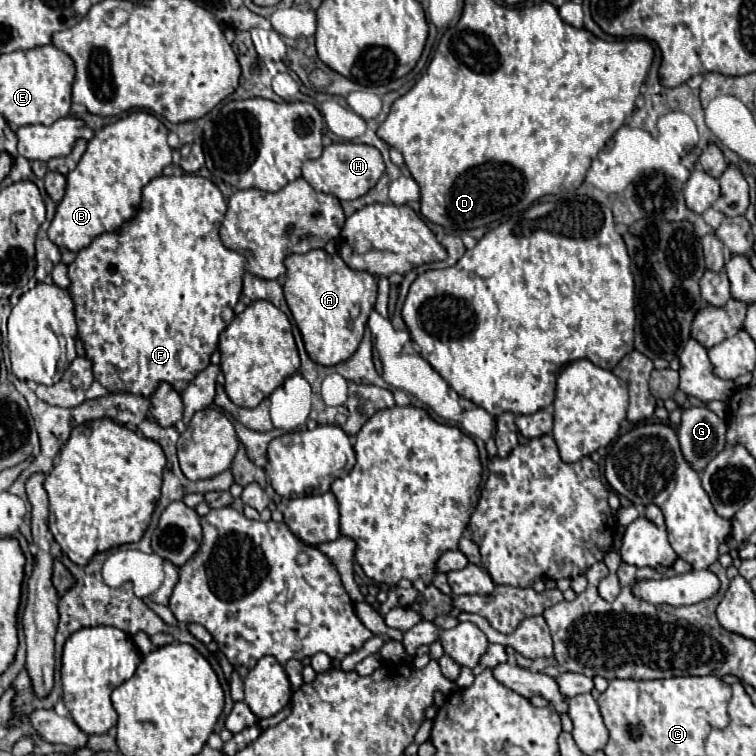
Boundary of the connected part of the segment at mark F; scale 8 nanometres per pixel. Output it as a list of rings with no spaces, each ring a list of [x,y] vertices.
[[[191,173],[171,175],[171,177],[163,177],[163,175],[155,177],[143,187],[143,201],[141,201],[139,213],[131,221],[127,221],[119,233],[105,233],[105,235],[97,237],[89,247],[81,249],[75,257],[75,261],[69,265],[69,279],[71,279],[69,295],[75,303],[79,337],[85,343],[85,355],[93,361],[95,381],[99,381],[111,393],[127,391],[127,393],[141,393],[143,397],[149,397],[155,389],[155,383],[159,383],[159,381],[171,383],[173,389],[181,393],[197,377],[197,373],[201,373],[211,363],[209,359],[211,359],[213,351],[217,351],[219,333],[235,317],[233,309],[239,301],[241,277],[245,273],[245,257],[227,249],[219,237],[219,227],[221,227],[221,221],[225,219],[225,213],[227,213],[227,201],[223,199],[221,191],[217,189],[217,185],[213,181],[199,177],[199,175],[191,175]]]

